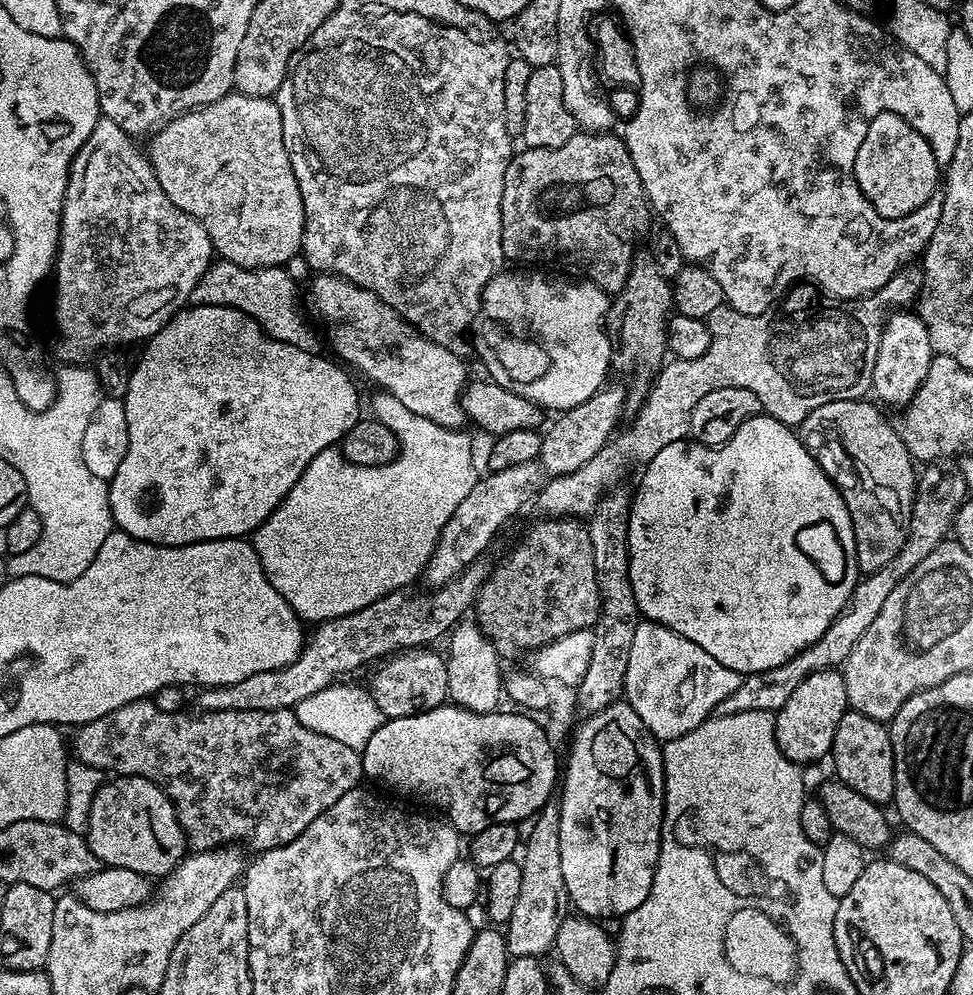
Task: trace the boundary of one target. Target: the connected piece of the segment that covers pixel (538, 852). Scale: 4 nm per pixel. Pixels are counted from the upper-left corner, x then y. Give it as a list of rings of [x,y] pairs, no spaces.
[[[559,803],[545,804],[531,824],[532,829],[526,832],[526,839],[522,844],[522,859],[520,860],[522,894],[518,894],[514,914],[510,914],[506,925],[509,957],[543,957],[543,952],[555,945],[560,924],[563,923],[570,908],[568,891],[562,878]]]

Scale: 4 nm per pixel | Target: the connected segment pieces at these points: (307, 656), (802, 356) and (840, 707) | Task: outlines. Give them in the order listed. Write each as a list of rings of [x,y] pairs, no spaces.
[[[480,567],[466,568],[461,576],[432,590],[429,596],[411,596],[411,591],[401,590],[383,596],[376,604],[354,614],[317,623],[316,633],[307,637],[300,657],[293,664],[262,674],[250,674],[250,678],[242,678],[242,682],[205,687],[199,707],[205,712],[295,709],[304,698],[331,685],[337,679],[336,672],[348,672],[378,656],[387,657],[393,650],[413,650],[433,645],[430,643],[434,640],[443,641],[465,619],[464,611],[475,605],[476,595],[489,577],[489,569]]]
[[[726,302],[706,317],[710,334],[710,346],[702,358],[673,359],[665,363],[651,381],[646,397],[639,405],[632,425],[624,432],[624,440],[613,439],[605,444],[586,466],[566,476],[549,479],[538,493],[538,501],[547,517],[588,518],[596,510],[605,491],[619,485],[628,467],[639,469],[650,463],[658,450],[671,448],[674,442],[689,435],[688,423],[694,406],[710,390],[726,386],[738,386],[758,394],[761,409],[767,415],[786,426],[807,421],[818,406],[835,400],[858,400],[862,388],[846,388],[854,382],[862,340],[854,320],[842,316],[835,306],[826,320],[820,320],[816,310],[816,322],[807,314],[793,324],[772,324],[771,315],[751,316],[734,310]]]
[[[827,668],[810,674],[802,682],[802,686],[798,686],[794,694],[790,694],[790,702],[786,702],[786,706],[782,706],[779,712],[775,713],[776,744],[784,757],[797,766],[812,764],[823,756],[825,759],[832,751],[838,722],[842,722],[847,711],[849,706],[843,671]]]

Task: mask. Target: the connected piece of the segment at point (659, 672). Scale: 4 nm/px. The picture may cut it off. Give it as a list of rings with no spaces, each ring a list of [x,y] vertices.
[[[644,618],[638,630],[634,630],[634,646],[630,646],[630,666],[626,666],[623,695],[656,739],[667,742],[709,719],[720,703],[738,690],[741,679],[741,673],[722,666],[718,658],[706,654],[706,650],[690,642],[690,638],[670,635],[664,624]]]

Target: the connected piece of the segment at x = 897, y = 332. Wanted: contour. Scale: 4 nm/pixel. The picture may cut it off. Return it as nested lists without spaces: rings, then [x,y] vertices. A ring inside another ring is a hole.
[[[912,310],[893,311],[884,323],[878,358],[874,362],[872,392],[875,399],[885,400],[888,404],[900,404],[899,406],[911,403],[930,370],[933,355],[928,327],[922,322],[920,315]]]

